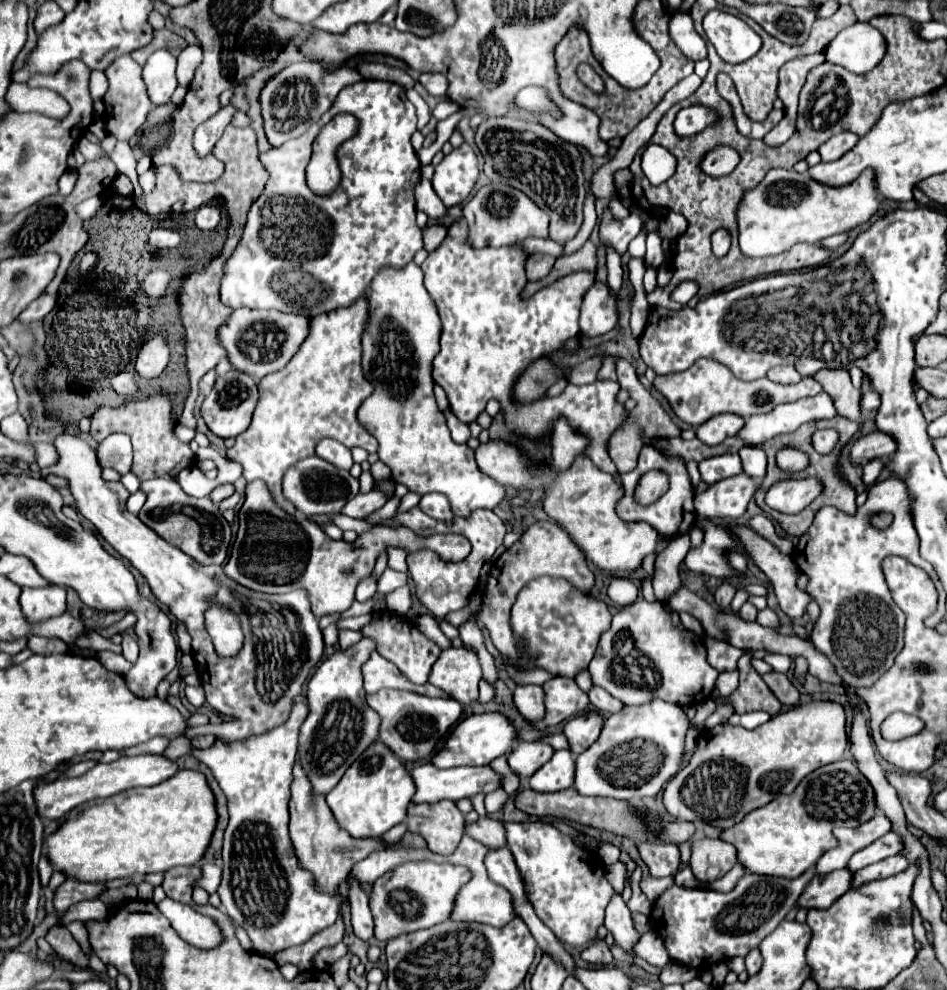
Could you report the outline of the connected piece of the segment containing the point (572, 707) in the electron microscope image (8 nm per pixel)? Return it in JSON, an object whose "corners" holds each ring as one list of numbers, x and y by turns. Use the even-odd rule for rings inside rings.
{"corners":[[551,678,543,684,545,692,545,716,541,720,531,722,535,730,547,730,557,726,571,716,585,712,589,706,587,694,569,678]]}

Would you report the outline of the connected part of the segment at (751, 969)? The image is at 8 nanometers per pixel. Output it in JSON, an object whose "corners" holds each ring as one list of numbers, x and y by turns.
{"corners":[[753,948,753,950,745,956,745,964,747,964,747,972,749,972,749,974,759,972,759,968,761,968,761,954,759,954,759,948]]}

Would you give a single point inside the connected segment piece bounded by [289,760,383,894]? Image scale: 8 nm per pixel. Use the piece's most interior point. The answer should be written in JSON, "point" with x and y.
{"point":[324,849]}

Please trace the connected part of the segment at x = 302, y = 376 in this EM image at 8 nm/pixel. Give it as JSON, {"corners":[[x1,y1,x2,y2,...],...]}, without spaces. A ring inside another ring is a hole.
{"corners":[[359,298,353,306,311,318,309,338,301,344,295,358,283,370,267,374,257,382,261,398,253,422,225,454,227,460,243,466,245,480,265,480,273,500,287,514,297,510,281,494,283,474,289,466,313,456,321,438,335,438,347,448,359,446,369,454,377,452,377,440,357,420,357,408,373,392,373,384,365,380,361,368,361,336,369,322,367,306,367,298]]}

